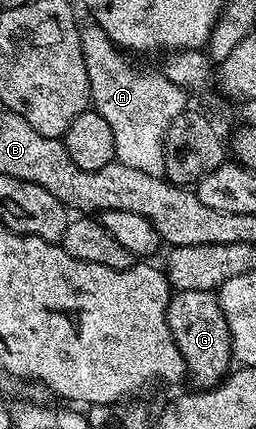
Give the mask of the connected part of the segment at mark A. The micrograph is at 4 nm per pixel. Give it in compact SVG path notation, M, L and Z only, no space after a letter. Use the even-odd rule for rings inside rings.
M88 24L88 29L82 30L83 54L85 55L85 71L89 75L89 91L91 92L90 104L95 112L105 119L107 129L113 131L113 143L115 144L115 161L121 165L128 165L137 171L145 171L145 175L163 177L167 171L167 159L165 156L165 142L167 132L177 119L188 108L188 90L182 89L177 83L167 78L166 72L146 73L143 69L134 69L127 62L128 54L119 46L114 45L105 35L105 31L98 25Z

